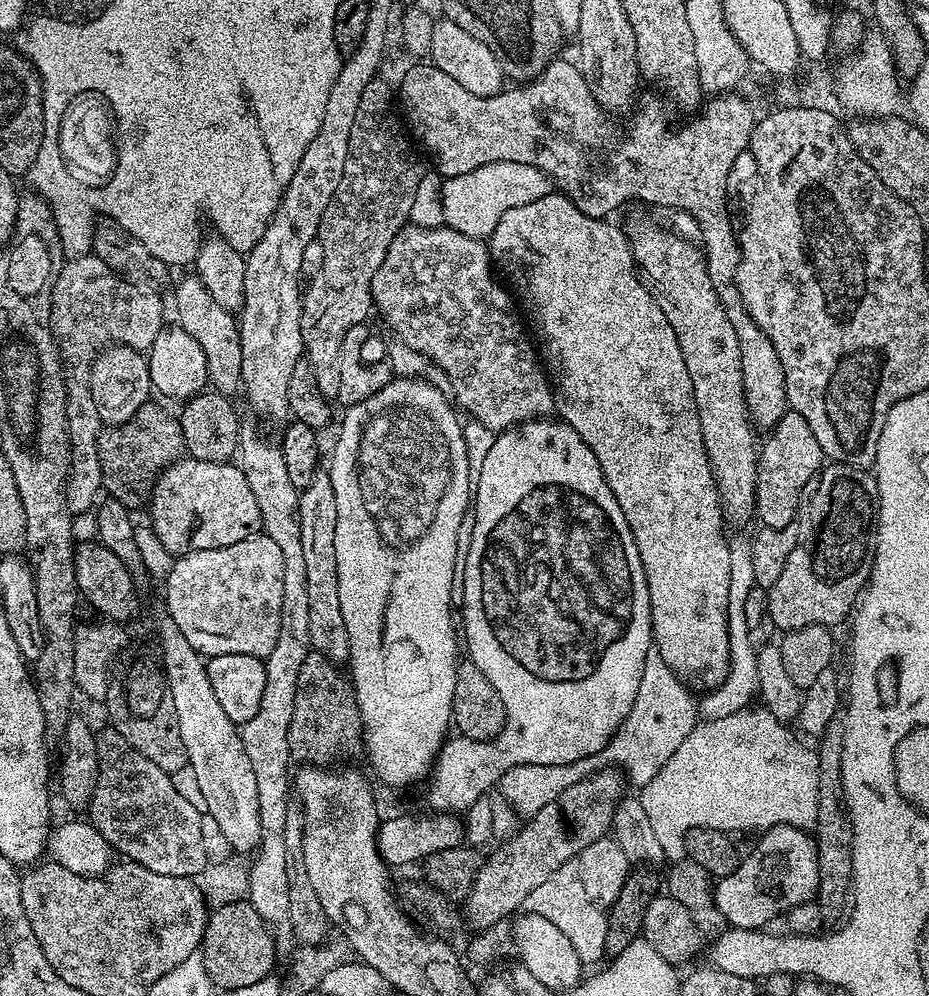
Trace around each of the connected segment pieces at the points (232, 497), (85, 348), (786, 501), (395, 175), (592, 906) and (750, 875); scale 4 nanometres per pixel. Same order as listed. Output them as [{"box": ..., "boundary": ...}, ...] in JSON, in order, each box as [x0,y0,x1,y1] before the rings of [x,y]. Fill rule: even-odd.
[{"box":[150,458,262,557],"boundary":[[[181,458],[165,468],[156,477],[150,493],[152,520],[150,526],[158,534],[162,546],[172,552],[173,557],[186,556],[198,550],[218,550],[222,546],[234,546],[246,538],[257,535],[262,529],[262,514],[258,514],[258,502],[246,482],[246,474],[232,462],[215,464],[191,458]]]},{"box":[52,254,166,514],"boundary":[[[94,254],[87,256],[74,256],[65,259],[65,264],[59,265],[58,271],[55,273],[53,279],[53,292],[52,292],[52,333],[55,336],[55,342],[60,352],[60,362],[64,365],[64,390],[66,396],[66,418],[68,419],[68,435],[71,443],[74,445],[74,459],[71,461],[68,469],[68,483],[64,485],[64,500],[68,503],[68,510],[73,514],[79,514],[84,512],[92,503],[96,500],[96,495],[101,495],[102,485],[104,479],[102,478],[102,466],[98,462],[98,438],[102,431],[102,421],[98,414],[98,406],[94,402],[92,397],[92,391],[90,390],[90,382],[88,381],[88,373],[92,370],[92,364],[96,361],[97,356],[101,351],[109,345],[123,346],[125,348],[133,348],[136,352],[147,353],[148,349],[152,347],[154,338],[158,338],[158,334],[166,326],[166,320],[164,320],[164,304],[159,300],[157,293],[152,290],[145,290],[138,286],[130,286],[130,282],[123,280],[118,274],[114,274],[114,270],[110,270],[110,266],[106,266],[106,262],[102,262],[102,258],[98,258]]]},{"box":[754,410,826,528],"boundary":[[[785,410],[782,418],[765,436],[768,437],[765,438],[764,444],[762,440],[759,445],[756,462],[754,516],[757,521],[761,520],[759,523],[765,528],[790,526],[797,519],[806,496],[806,489],[817,479],[826,457],[818,446],[818,438],[814,438],[814,430],[810,430],[806,418],[802,418],[802,414],[797,412]],[[800,499],[802,499],[801,504]],[[796,511],[798,511],[797,516]]]},{"box":[300,78,422,398],"boundary":[[[383,78],[372,80],[366,86],[366,90],[362,90],[360,115],[356,117],[356,128],[350,130],[350,146],[344,177],[342,182],[338,182],[338,190],[330,206],[326,206],[326,214],[322,214],[318,237],[324,251],[322,270],[318,270],[318,274],[311,277],[303,289],[300,329],[304,339],[303,359],[306,361],[306,367],[310,375],[316,379],[318,390],[326,398],[338,397],[338,382],[342,382],[340,355],[342,342],[346,338],[346,330],[365,323],[369,319],[368,311],[370,313],[373,311],[374,274],[378,274],[378,266],[382,266],[390,242],[394,242],[394,238],[409,219],[414,194],[417,193],[418,182],[422,175],[422,167],[420,168],[415,154],[412,153],[413,141],[406,135],[402,124],[402,129],[400,129],[399,123],[401,124],[401,121],[394,107],[393,85],[391,88]]]},{"box":[524,862,608,966],"boundary":[[[575,862],[558,866],[558,870],[554,870],[554,874],[546,878],[546,882],[541,882],[535,890],[530,890],[524,908],[546,918],[546,922],[554,922],[554,926],[558,926],[558,930],[566,934],[570,946],[574,946],[581,965],[588,966],[588,964],[596,963],[599,965],[601,963],[599,960],[605,959],[608,917],[601,905],[590,902],[590,897],[586,895],[586,889],[582,886],[580,871]]]},{"box":[714,824,818,929],"boundary":[[[779,824],[767,829],[757,840],[760,841],[753,846],[752,853],[749,856],[745,855],[729,876],[719,877],[714,884],[718,910],[722,914],[725,925],[734,928],[763,929],[771,920],[776,920],[779,916],[781,919],[791,908],[809,903],[816,895],[818,886],[816,841],[805,829]]]}]

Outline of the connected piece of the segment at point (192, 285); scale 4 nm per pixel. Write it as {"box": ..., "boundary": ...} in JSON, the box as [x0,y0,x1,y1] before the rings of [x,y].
{"box":[175,274,242,394],"boundary":[[[189,274],[176,288],[176,320],[175,323],[198,346],[202,346],[202,354],[206,354],[206,370],[208,384],[217,392],[232,394],[241,387],[242,374],[242,342],[240,341],[240,325],[237,317],[231,312],[222,310],[214,298],[210,298],[210,290],[202,286],[199,276]]]}

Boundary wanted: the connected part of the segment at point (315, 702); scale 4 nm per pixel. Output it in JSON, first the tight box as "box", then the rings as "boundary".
{"box":[288,652,364,766],"boundary":[[[311,652],[306,658],[306,662],[302,662],[302,670],[298,670],[298,690],[294,694],[294,714],[290,714],[290,730],[288,731],[288,754],[293,761],[301,760],[299,763],[304,766],[332,766],[335,760],[340,760],[343,756],[352,756],[362,748],[362,737],[364,734],[364,723],[360,717],[358,710],[358,702],[356,701],[356,689],[352,687],[352,681],[347,675],[344,676],[339,672],[341,670],[330,658],[323,656],[318,652]]]}

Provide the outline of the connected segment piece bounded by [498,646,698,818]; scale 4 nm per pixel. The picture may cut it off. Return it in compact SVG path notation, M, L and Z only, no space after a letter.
M653 646L646 654L646 666L642 682L638 686L638 698L626 714L622 726L613 734L612 740L596 756L582 758L569 764L518 764L505 772L498 785L503 803L515 809L517 817L527 818L538 814L542 806L554 802L562 790L582 782L601 770L619 769L629 785L643 786L670 762L674 750L686 742L686 734L698 723L698 700L687 684L676 677L674 670L666 666L666 658Z

